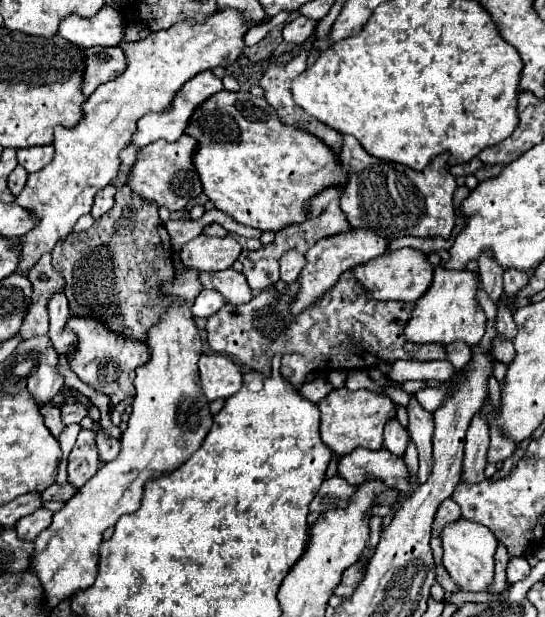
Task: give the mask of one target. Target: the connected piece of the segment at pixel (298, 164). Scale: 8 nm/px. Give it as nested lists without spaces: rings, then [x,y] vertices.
[[[221,91],[205,99],[191,115],[185,135],[197,141],[197,149],[193,153],[193,165],[199,173],[203,193],[213,201],[213,205],[231,215],[235,221],[261,229],[261,231],[277,231],[289,223],[301,223],[305,219],[303,203],[323,191],[329,185],[345,183],[345,167],[339,163],[337,155],[329,151],[329,147],[321,145],[317,137],[311,133],[283,125],[277,119],[277,113],[263,97],[255,97],[249,91]]]

